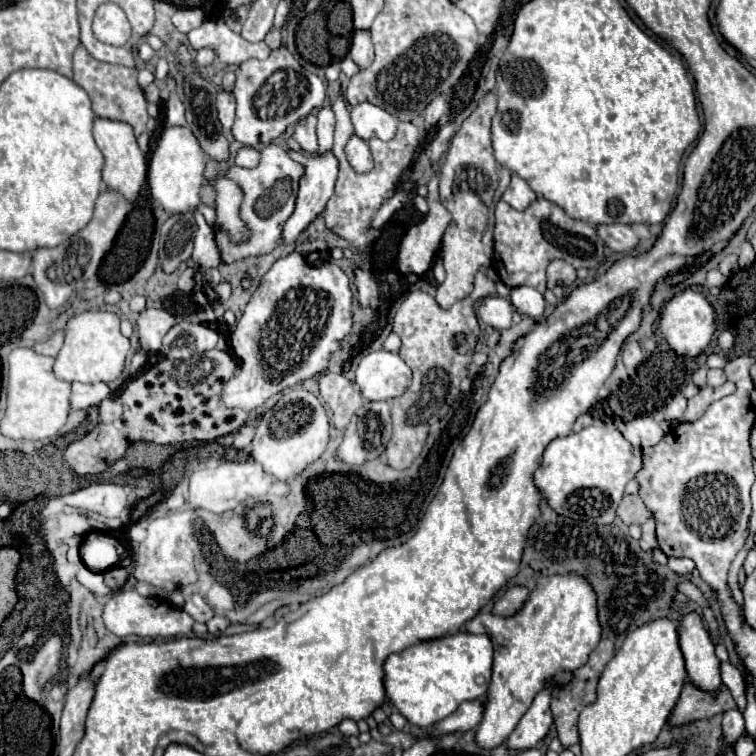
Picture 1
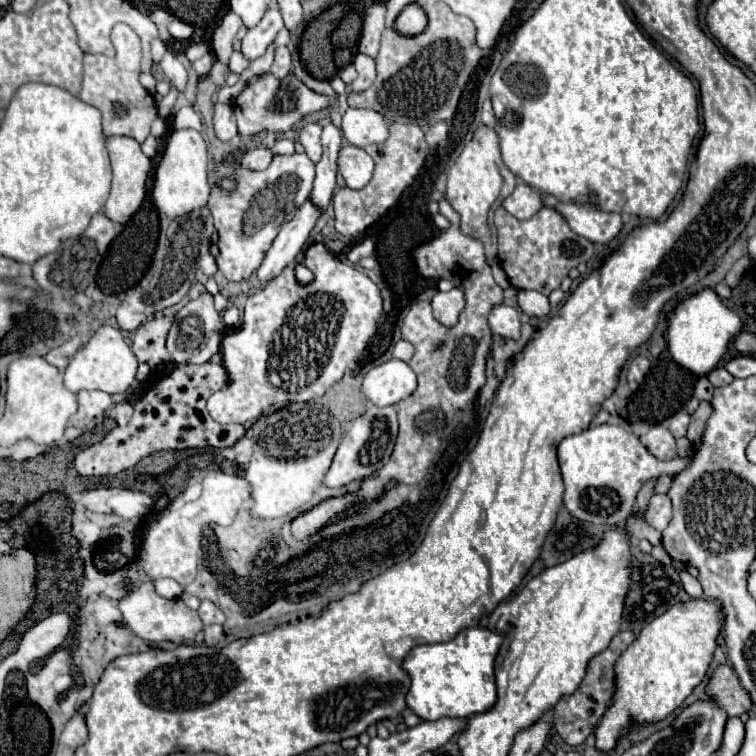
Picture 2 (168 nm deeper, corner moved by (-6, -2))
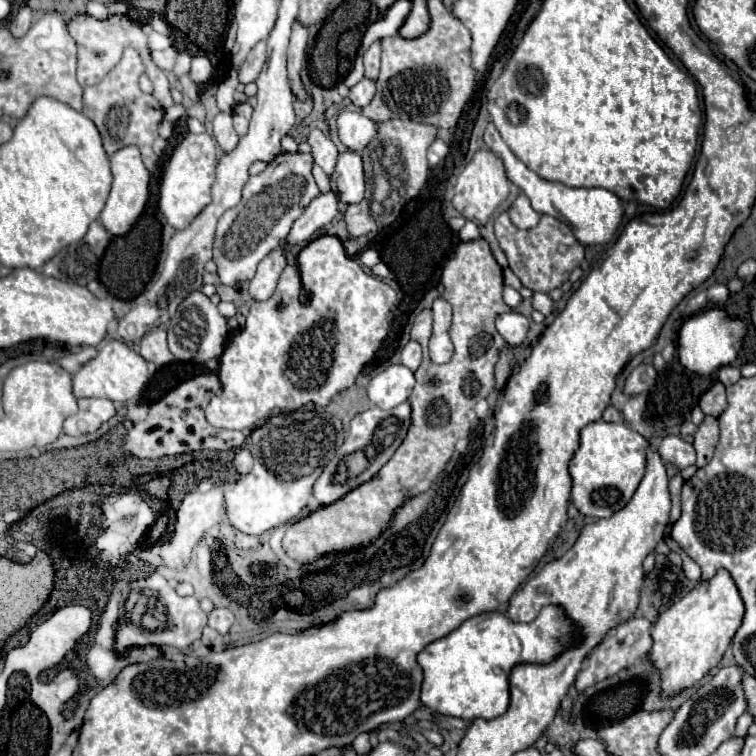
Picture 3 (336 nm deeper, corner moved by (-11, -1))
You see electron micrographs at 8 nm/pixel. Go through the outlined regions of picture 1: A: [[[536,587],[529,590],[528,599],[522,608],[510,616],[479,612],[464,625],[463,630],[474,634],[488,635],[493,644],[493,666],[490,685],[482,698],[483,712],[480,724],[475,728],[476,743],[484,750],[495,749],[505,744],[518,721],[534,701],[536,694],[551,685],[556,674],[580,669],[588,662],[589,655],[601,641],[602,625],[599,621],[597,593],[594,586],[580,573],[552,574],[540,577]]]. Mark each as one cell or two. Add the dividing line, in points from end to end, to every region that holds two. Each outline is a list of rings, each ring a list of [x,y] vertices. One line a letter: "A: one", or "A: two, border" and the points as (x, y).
A: one

